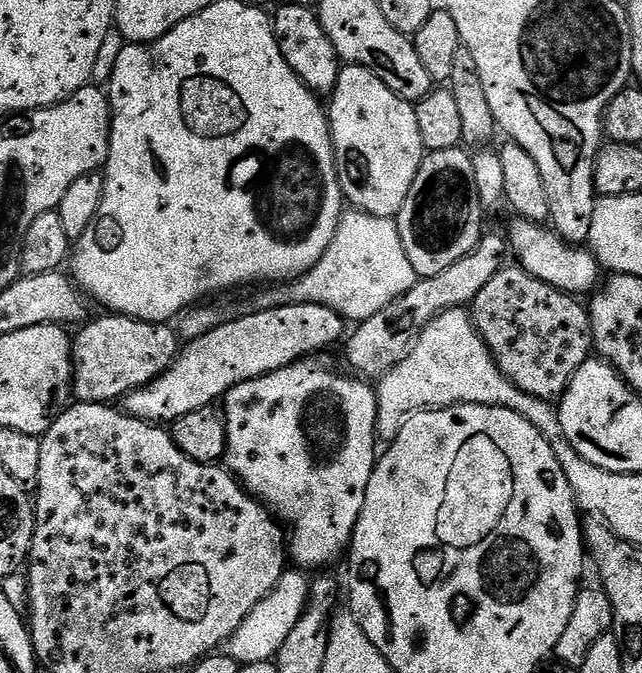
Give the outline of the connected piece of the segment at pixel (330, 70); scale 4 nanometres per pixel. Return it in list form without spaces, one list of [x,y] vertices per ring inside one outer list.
[[[284,4],[272,16],[272,29],[276,31],[282,58],[286,58],[290,70],[302,78],[305,86],[321,98],[333,93],[342,61],[334,50],[334,42],[326,38],[326,30],[322,30],[319,15],[313,9],[311,12],[304,4]]]

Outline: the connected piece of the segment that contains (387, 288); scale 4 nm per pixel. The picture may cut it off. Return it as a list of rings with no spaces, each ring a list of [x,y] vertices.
[[[348,210],[340,217],[334,242],[326,246],[326,254],[318,258],[315,266],[291,282],[263,287],[266,289],[253,298],[250,308],[261,312],[291,304],[317,304],[330,306],[346,322],[359,322],[374,318],[378,310],[386,310],[386,306],[409,292],[417,279],[410,258],[406,258],[406,246],[402,246],[402,234],[398,234],[395,219]]]

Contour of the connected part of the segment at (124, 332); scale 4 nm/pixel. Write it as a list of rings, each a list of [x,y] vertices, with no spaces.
[[[100,314],[100,316],[95,320],[95,318],[89,319],[87,323],[79,329],[80,333],[75,333],[74,339],[72,341],[72,396],[75,397],[79,403],[82,404],[106,404],[111,405],[113,402],[123,401],[125,396],[128,396],[134,390],[138,390],[142,386],[146,386],[150,382],[154,382],[154,378],[158,378],[165,372],[169,366],[175,362],[177,356],[180,355],[180,350],[182,347],[182,341],[178,335],[177,329],[175,327],[169,326],[167,323],[163,324],[151,324],[145,320],[135,320],[129,316],[121,316],[119,314]]]

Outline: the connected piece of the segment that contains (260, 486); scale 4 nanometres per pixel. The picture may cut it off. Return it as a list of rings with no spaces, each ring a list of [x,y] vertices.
[[[324,354],[306,356],[297,364],[236,384],[222,401],[226,426],[223,463],[273,516],[286,524],[288,520],[290,539],[286,548],[291,563],[293,560],[296,563],[293,565],[304,570],[327,569],[324,568],[327,564],[334,563],[339,556],[341,559],[352,547],[352,535],[366,502],[366,486],[370,486],[378,459],[375,387],[367,379],[332,368],[326,357]]]

